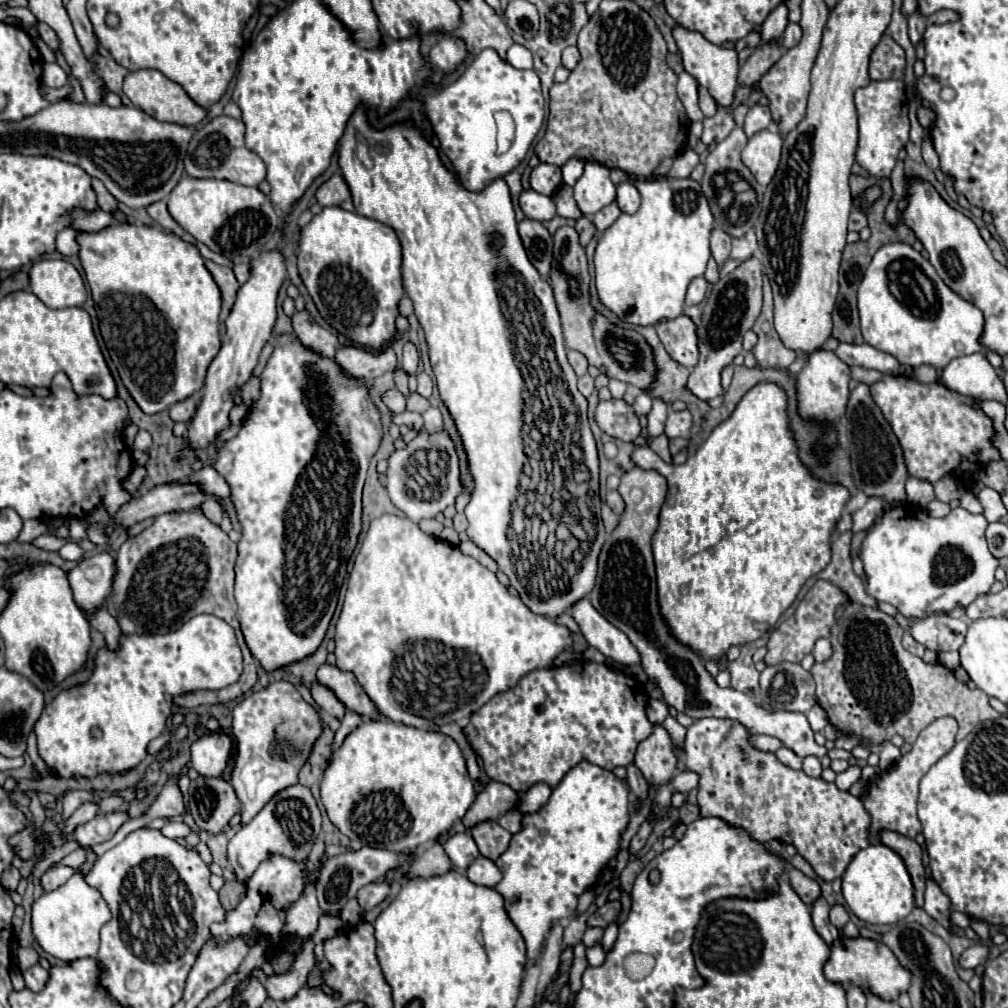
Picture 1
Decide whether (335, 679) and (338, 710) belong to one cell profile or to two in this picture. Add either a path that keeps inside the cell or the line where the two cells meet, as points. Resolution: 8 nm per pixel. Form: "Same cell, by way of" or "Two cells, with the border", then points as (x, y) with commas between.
Two cells, with the border (317, 681), (319, 681), (319, 684), (323, 684), (323, 686), (333, 690), (337, 698), (345, 705), (346, 711)

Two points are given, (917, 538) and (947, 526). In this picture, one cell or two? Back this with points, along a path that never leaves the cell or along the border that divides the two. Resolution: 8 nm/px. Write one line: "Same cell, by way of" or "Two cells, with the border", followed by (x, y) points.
Same cell, by way of (932, 538)

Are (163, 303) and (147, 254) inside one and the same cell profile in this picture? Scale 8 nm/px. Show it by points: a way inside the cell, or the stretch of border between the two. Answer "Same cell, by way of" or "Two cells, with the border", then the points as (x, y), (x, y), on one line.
Same cell, by way of (155, 279)

